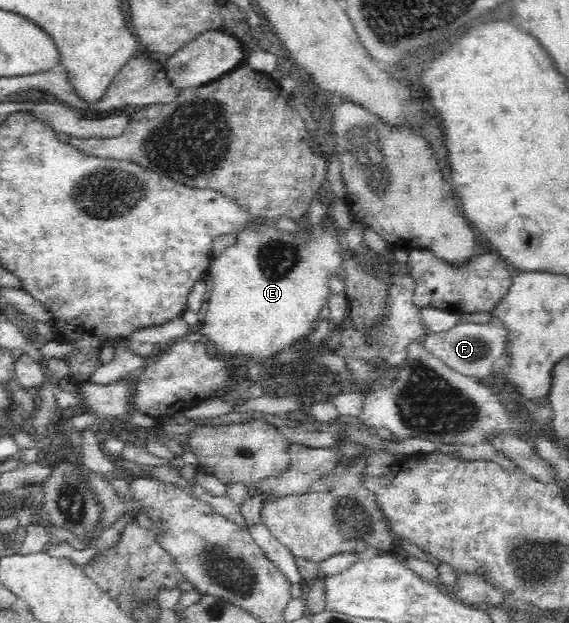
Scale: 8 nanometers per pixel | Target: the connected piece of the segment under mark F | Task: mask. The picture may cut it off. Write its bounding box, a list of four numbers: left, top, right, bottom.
[424,322,509,379]

